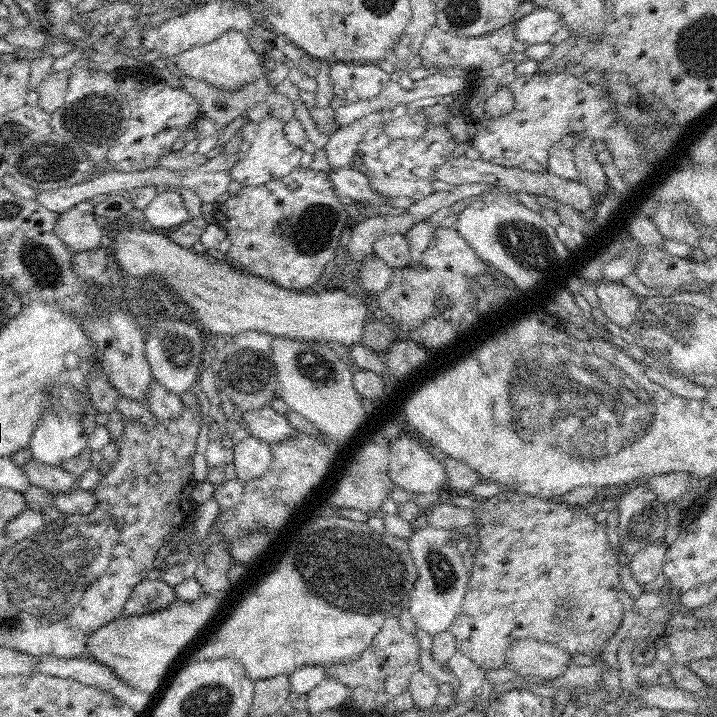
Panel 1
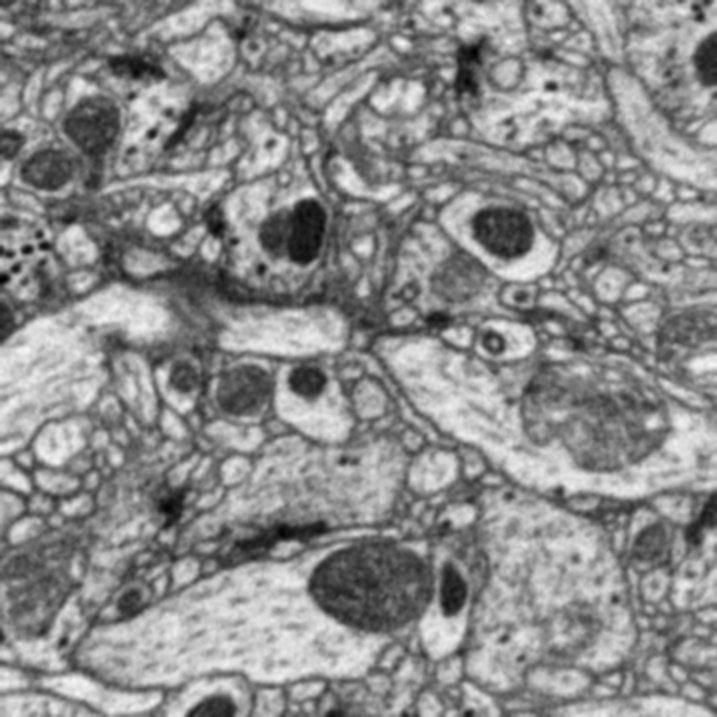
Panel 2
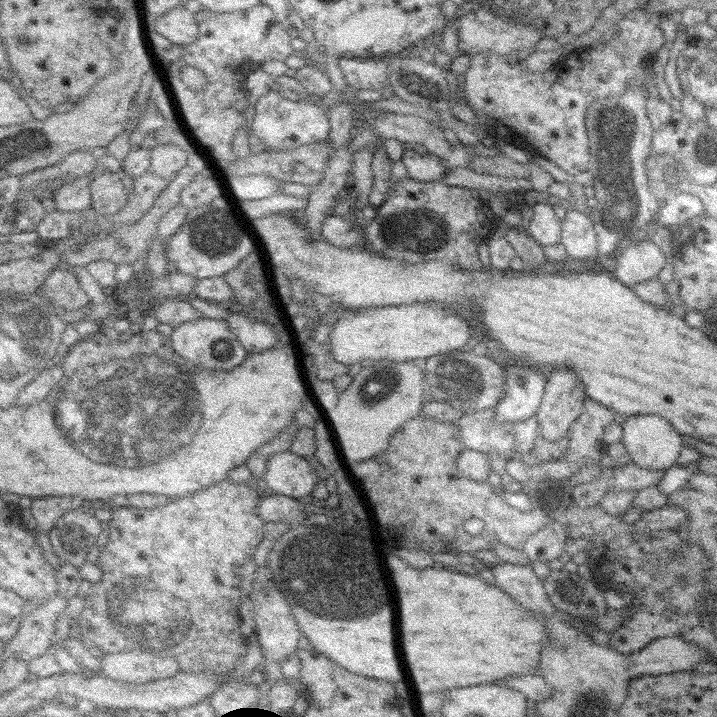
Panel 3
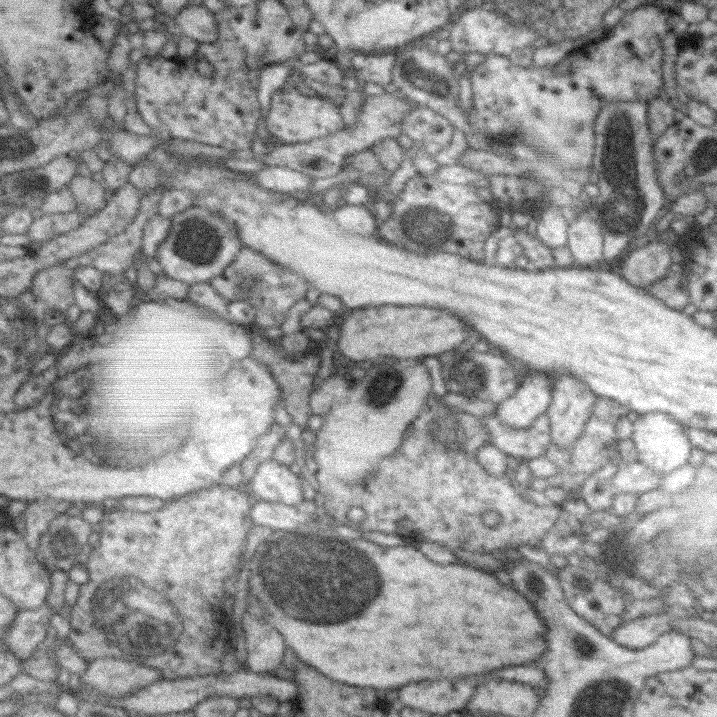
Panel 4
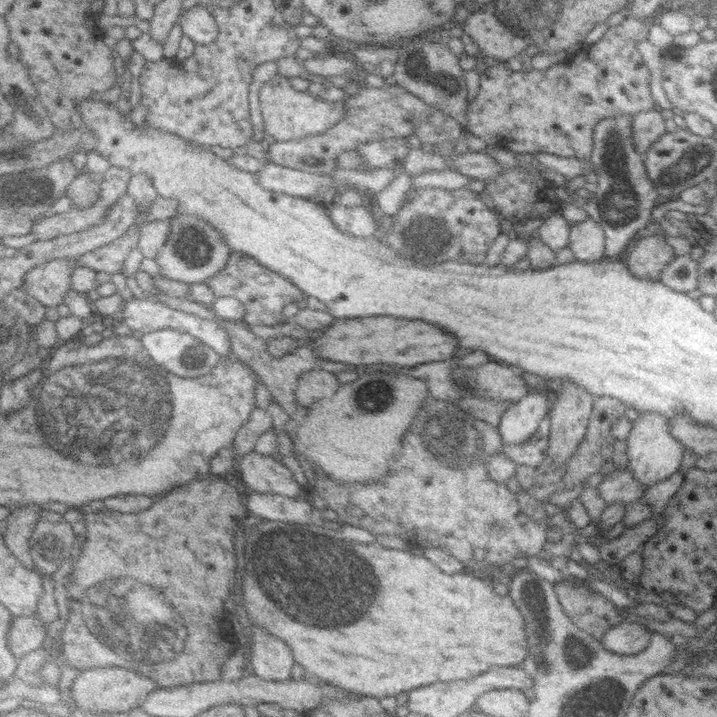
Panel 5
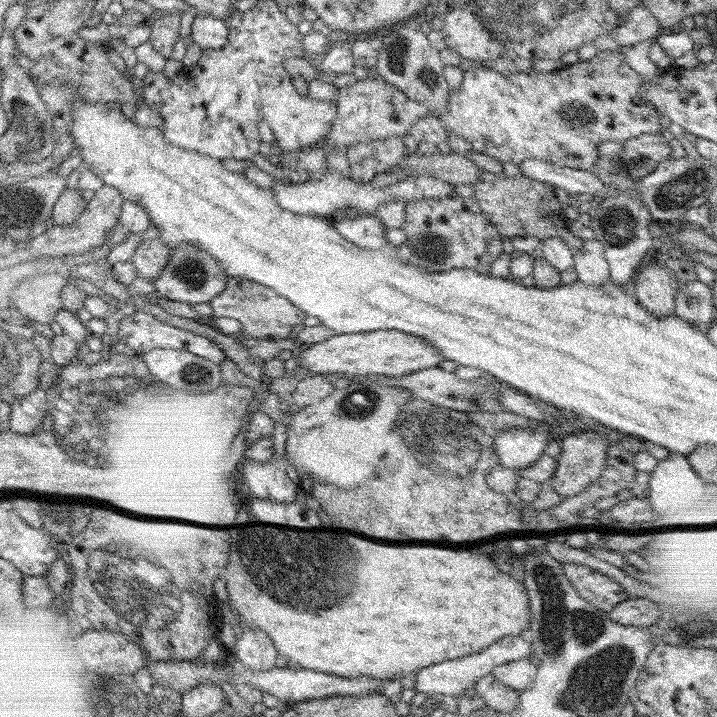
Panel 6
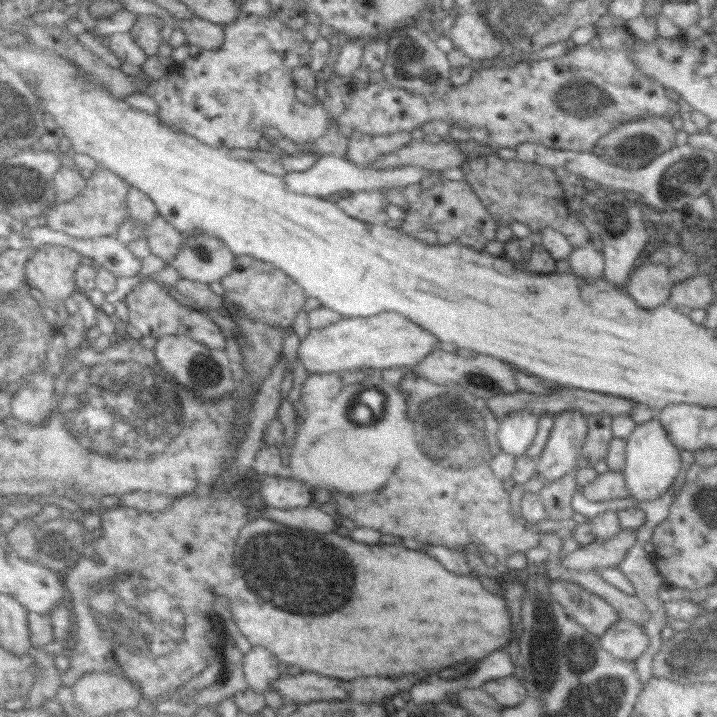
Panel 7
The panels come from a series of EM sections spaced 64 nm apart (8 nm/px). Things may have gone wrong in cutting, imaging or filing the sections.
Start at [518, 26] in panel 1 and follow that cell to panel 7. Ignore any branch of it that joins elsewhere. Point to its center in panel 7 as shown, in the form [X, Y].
[200, 33]

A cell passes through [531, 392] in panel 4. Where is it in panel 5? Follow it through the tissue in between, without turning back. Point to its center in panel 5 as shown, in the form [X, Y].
[524, 420]

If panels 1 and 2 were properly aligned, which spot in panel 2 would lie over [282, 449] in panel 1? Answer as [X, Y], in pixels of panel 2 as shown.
[266, 458]

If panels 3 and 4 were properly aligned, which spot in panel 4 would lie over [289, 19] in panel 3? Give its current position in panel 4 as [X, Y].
[302, 14]

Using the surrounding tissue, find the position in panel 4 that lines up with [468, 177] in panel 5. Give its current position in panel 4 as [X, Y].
[463, 172]

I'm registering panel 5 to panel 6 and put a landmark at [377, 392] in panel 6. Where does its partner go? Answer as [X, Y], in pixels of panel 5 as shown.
[386, 389]

